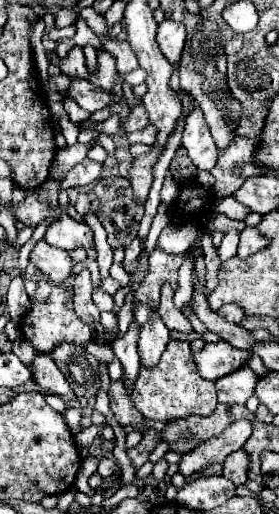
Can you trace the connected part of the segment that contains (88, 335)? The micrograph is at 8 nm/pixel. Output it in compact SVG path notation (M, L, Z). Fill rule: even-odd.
M38 281L38 289L32 297L30 313L20 321L20 331L26 341L30 341L38 355L50 355L58 343L80 343L86 345L92 339L92 329L76 315L72 305L72 289L52 285L48 281Z

